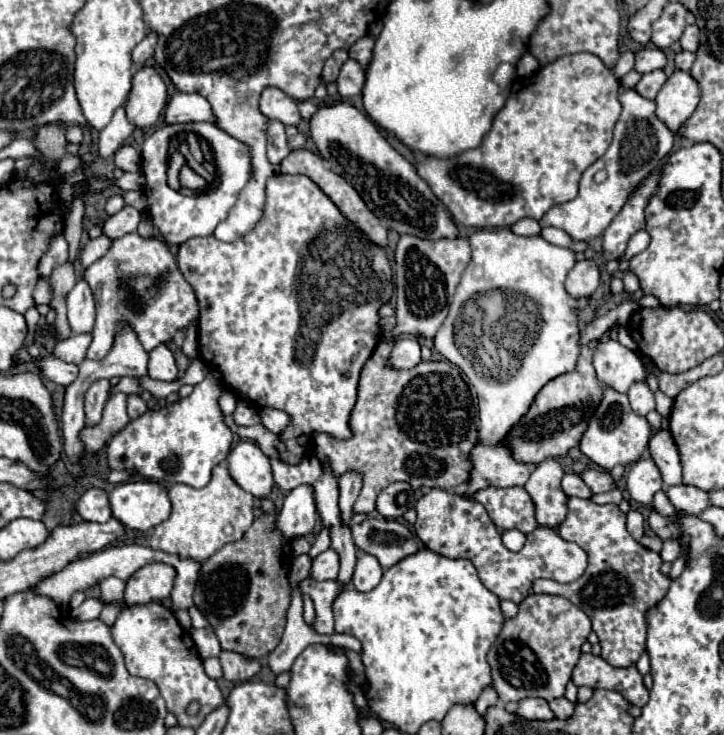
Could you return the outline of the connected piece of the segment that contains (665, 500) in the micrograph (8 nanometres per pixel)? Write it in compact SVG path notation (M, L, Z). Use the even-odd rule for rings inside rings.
M659 491L655 497L653 497L653 509L665 517L671 517L671 519L677 519L681 513L671 505L669 497L665 495L665 491Z

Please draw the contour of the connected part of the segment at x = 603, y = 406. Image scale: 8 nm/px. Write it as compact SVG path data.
M603 387L603 399L587 425L587 431L583 433L579 449L601 469L611 471L619 463L621 465L635 463L647 449L649 439L651 439L651 427L643 415L637 415L631 409L627 395L619 391L611 391L611 387Z

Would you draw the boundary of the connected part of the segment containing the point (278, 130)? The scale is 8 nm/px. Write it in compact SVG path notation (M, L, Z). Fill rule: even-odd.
M271 119L265 133L267 133L267 157L273 165L279 165L291 153L285 139L285 125L279 123L277 119Z

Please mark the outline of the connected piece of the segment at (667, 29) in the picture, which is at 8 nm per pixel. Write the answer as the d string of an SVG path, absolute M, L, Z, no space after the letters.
M667 3L661 17L653 23L651 43L659 49L667 49L675 41L679 41L687 25L685 15L687 15L687 9L681 3Z

